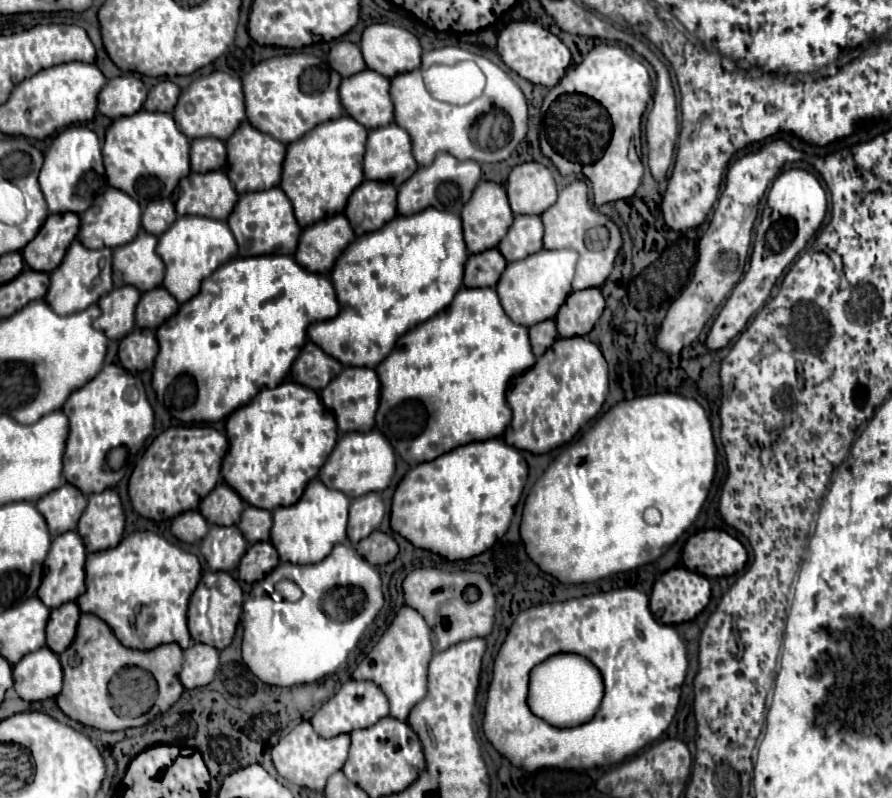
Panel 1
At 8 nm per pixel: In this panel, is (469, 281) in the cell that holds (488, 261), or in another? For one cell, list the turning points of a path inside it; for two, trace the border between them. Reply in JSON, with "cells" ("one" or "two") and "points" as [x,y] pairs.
{"cells":"one","points":[[472,264]]}

